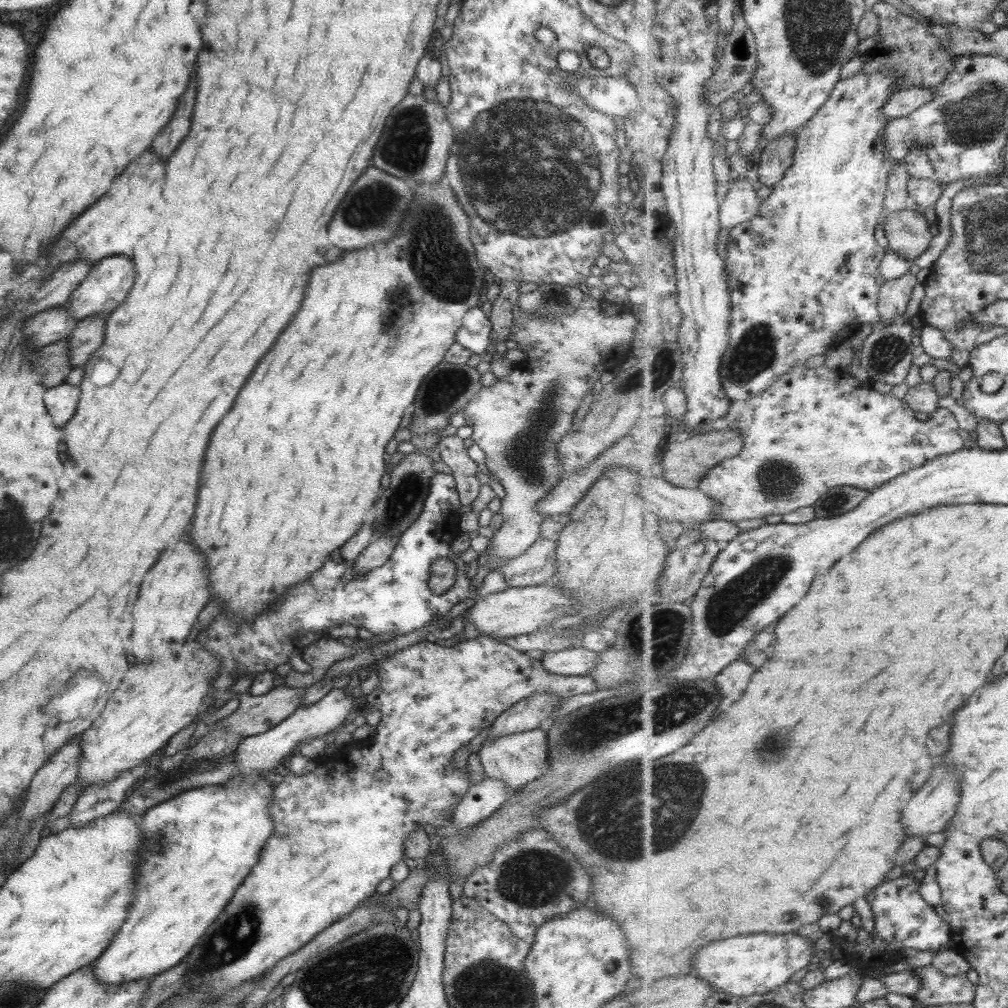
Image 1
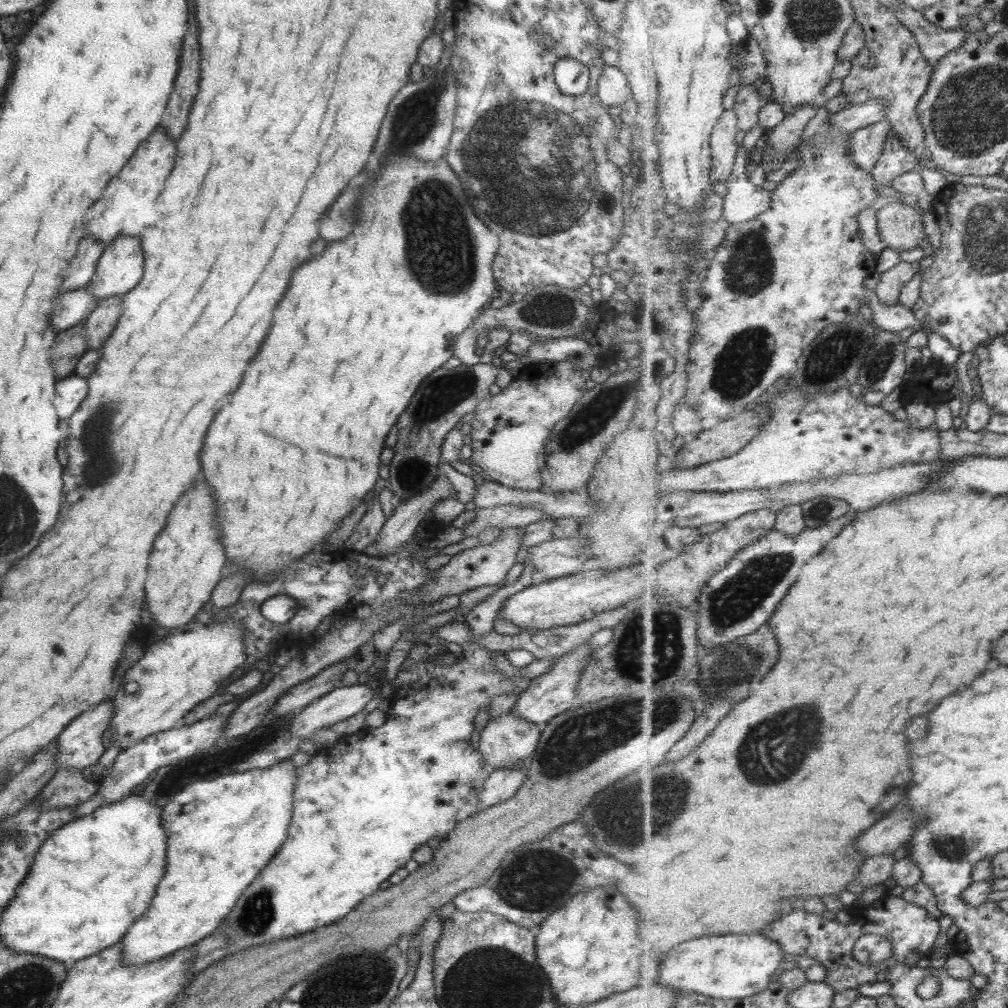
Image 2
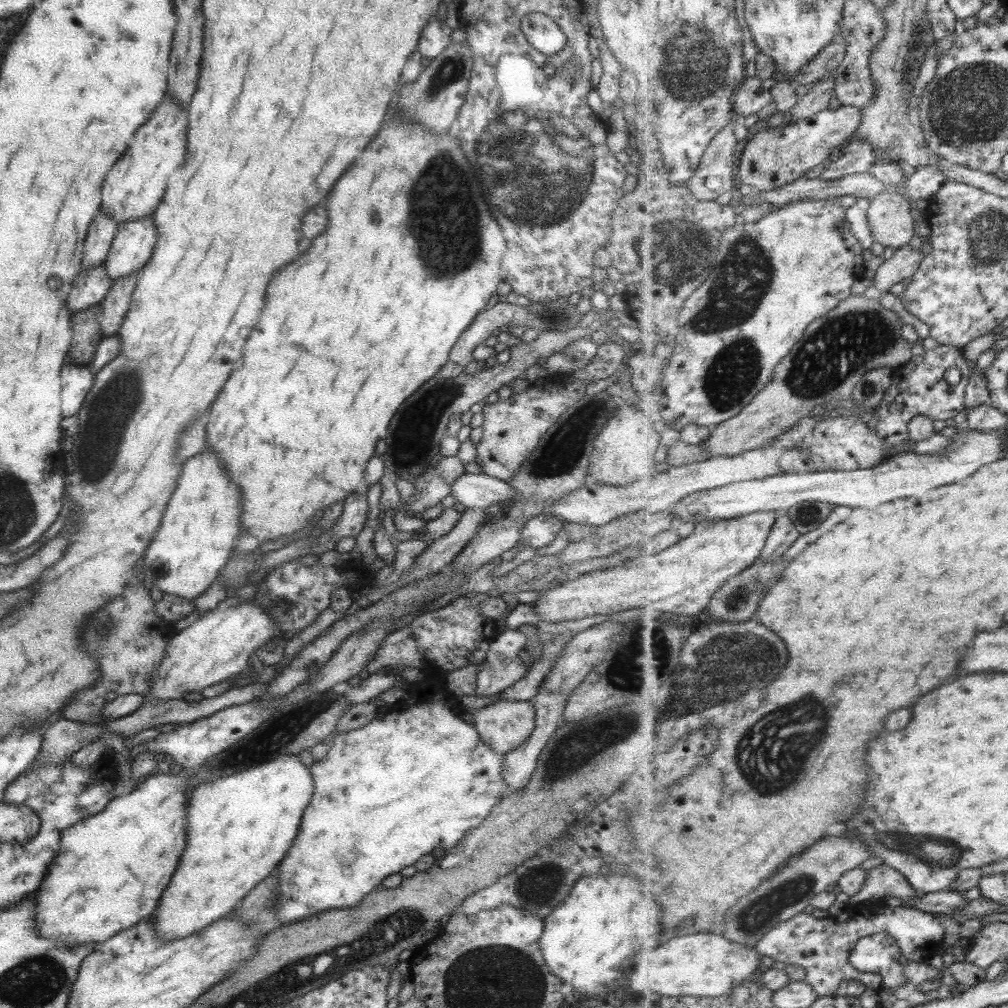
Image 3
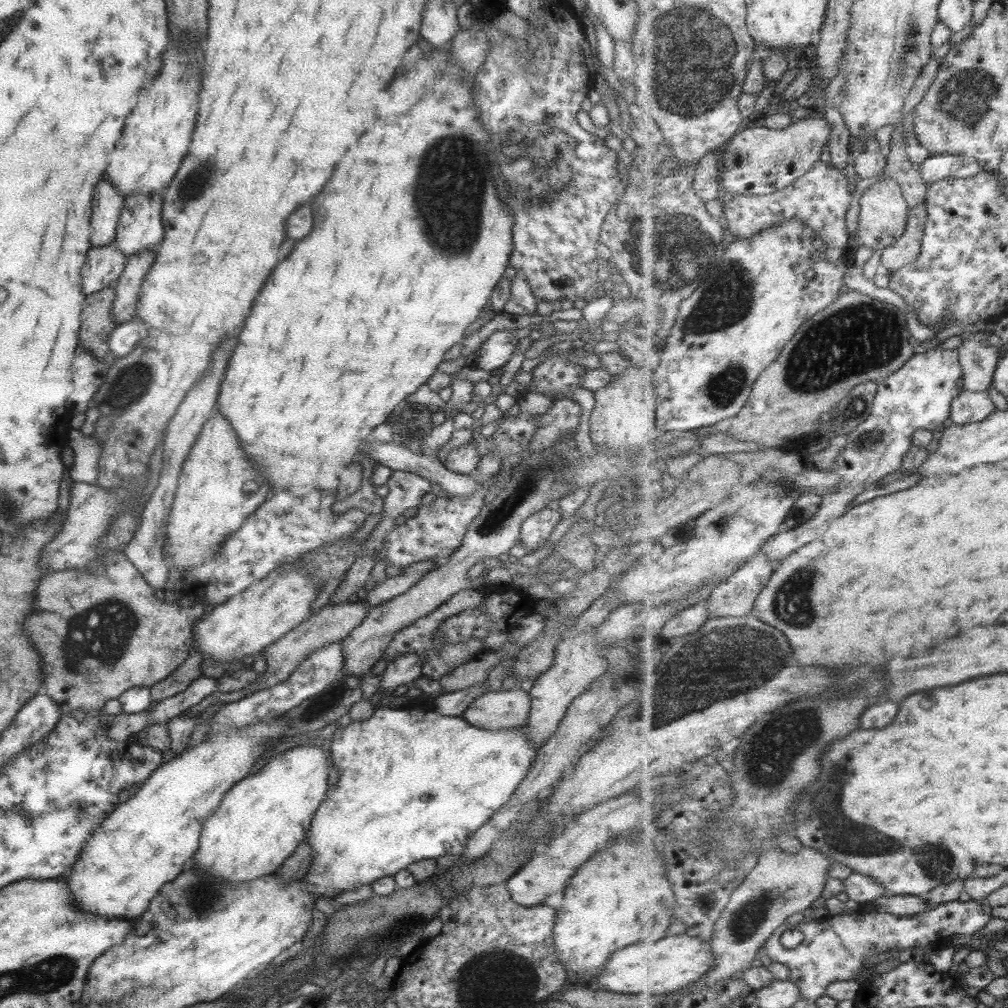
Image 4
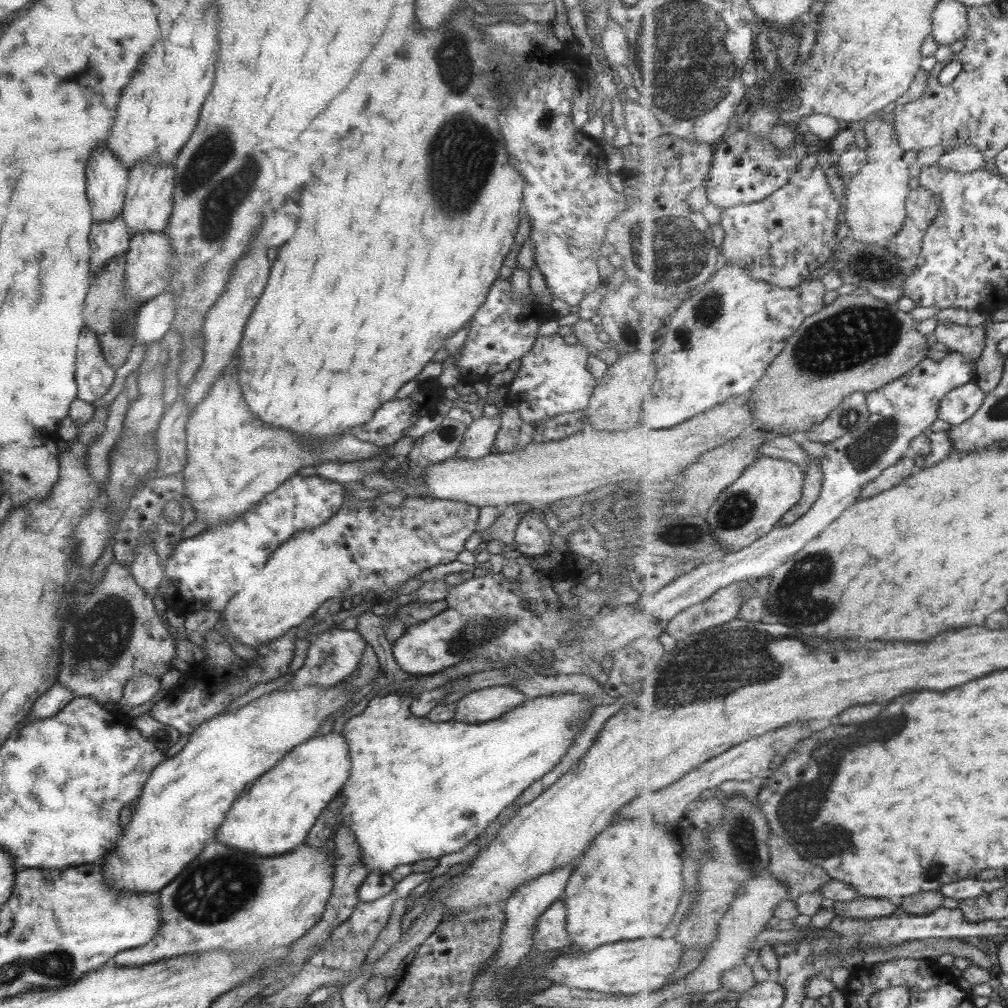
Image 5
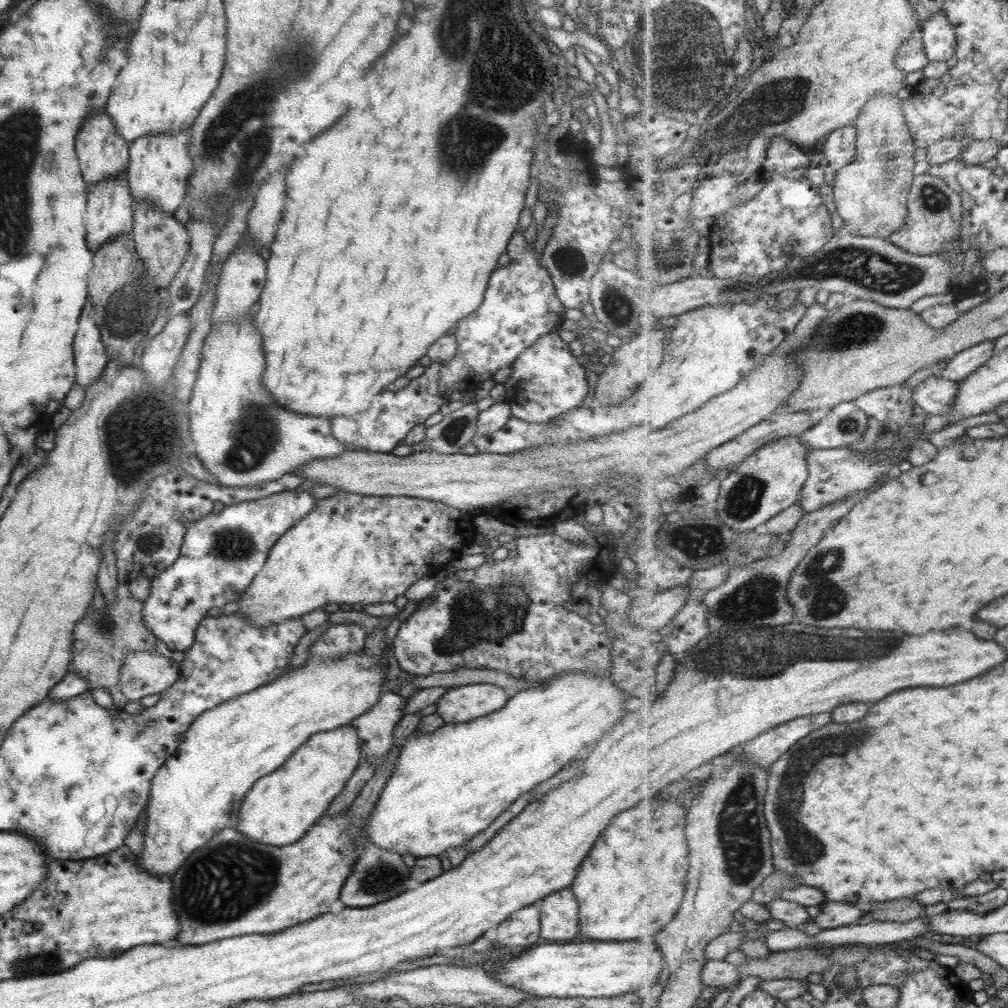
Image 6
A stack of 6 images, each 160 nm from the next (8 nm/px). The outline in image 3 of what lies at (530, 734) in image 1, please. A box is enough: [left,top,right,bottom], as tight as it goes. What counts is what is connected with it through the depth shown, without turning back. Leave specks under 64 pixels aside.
[471,699,534,755]

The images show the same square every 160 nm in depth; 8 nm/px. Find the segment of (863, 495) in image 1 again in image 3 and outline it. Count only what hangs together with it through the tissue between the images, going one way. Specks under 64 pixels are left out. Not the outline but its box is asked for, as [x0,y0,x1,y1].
[787,501,836,535]

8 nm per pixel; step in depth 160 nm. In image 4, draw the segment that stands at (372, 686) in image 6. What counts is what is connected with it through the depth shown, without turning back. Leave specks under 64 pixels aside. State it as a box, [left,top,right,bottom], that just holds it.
[65,713,288,920]

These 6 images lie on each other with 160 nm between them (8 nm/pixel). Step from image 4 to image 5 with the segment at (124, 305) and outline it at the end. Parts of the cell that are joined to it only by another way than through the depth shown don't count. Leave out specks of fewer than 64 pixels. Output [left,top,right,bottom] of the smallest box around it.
[124,231,174,303]

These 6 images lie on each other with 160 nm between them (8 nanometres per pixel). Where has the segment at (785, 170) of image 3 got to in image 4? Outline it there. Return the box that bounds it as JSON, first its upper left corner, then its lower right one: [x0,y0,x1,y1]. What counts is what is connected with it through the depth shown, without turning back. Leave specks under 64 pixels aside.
[718,113,831,195]

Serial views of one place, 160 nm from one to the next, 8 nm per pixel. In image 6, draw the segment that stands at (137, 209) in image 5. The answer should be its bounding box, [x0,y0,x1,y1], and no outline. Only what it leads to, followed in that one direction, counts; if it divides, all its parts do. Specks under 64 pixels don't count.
[125,127,193,215]

